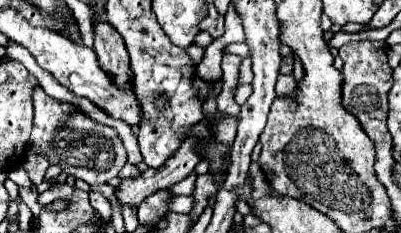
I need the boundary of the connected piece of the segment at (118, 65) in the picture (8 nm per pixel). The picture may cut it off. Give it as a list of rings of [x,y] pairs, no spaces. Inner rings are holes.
[[[95,21],[95,53],[99,65],[103,65],[105,73],[111,73],[115,77],[115,85],[127,85],[127,81],[133,81],[131,73],[131,59],[125,49],[123,37],[113,29],[113,25],[105,21]]]

